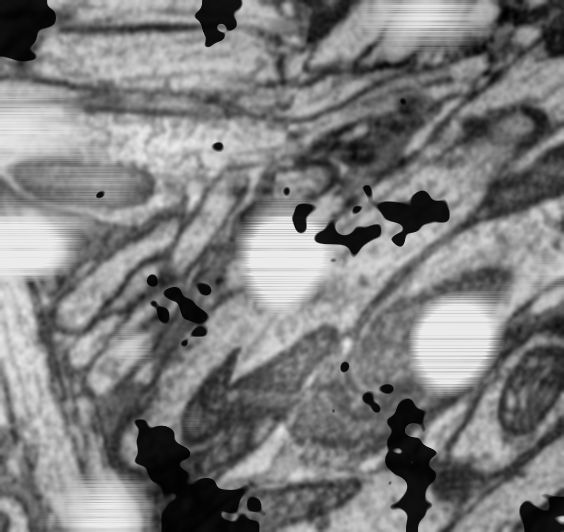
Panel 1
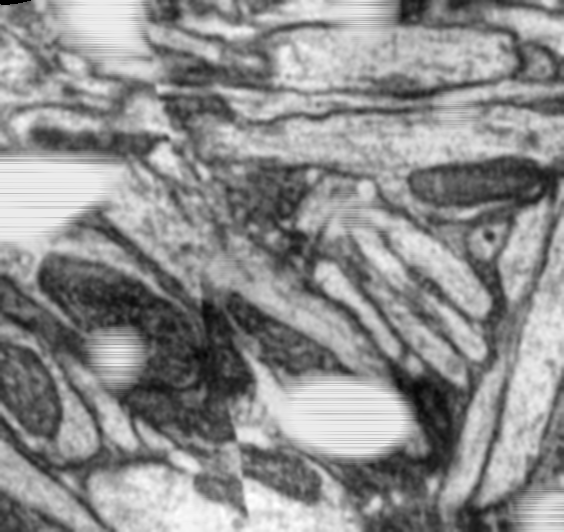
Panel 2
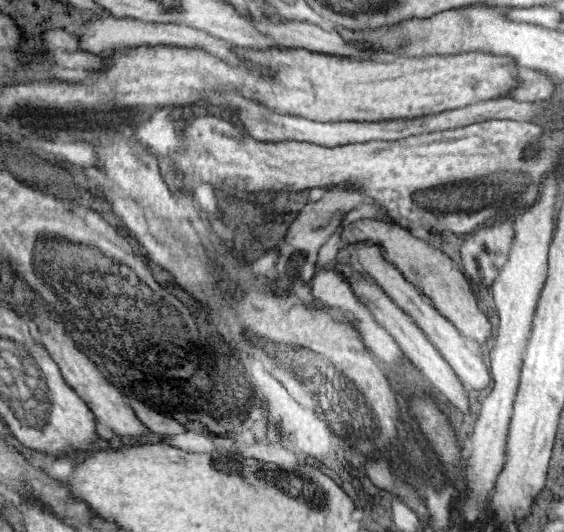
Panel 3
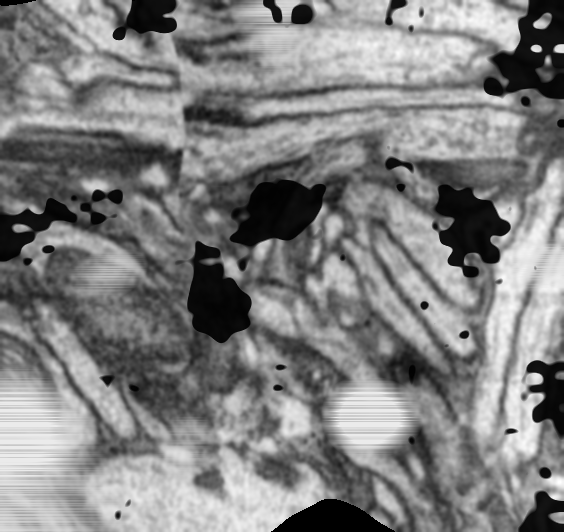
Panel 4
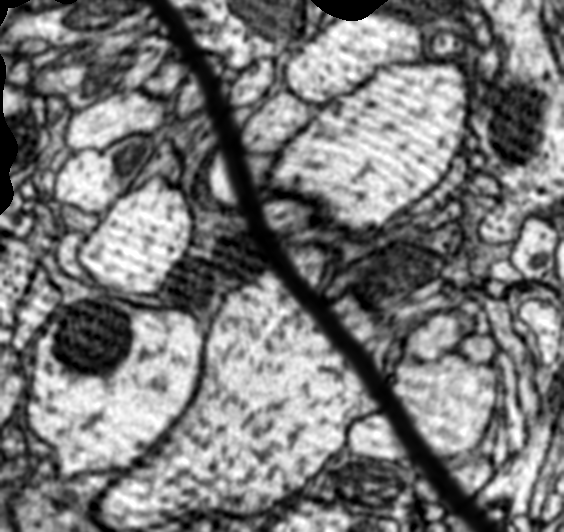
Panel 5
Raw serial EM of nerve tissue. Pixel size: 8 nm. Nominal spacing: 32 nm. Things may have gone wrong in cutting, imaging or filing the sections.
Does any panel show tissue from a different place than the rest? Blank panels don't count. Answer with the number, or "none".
5

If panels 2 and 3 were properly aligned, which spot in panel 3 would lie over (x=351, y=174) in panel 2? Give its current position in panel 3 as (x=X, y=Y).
(x=354, y=195)

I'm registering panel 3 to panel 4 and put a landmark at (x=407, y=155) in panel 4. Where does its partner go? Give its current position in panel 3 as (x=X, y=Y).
(x=404, y=187)

